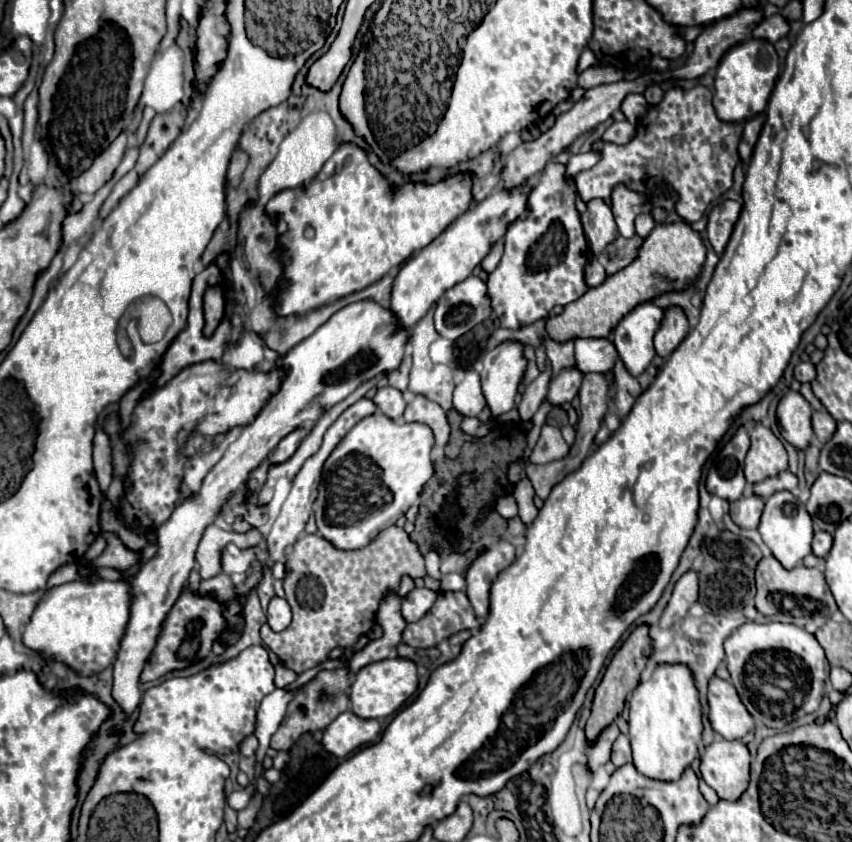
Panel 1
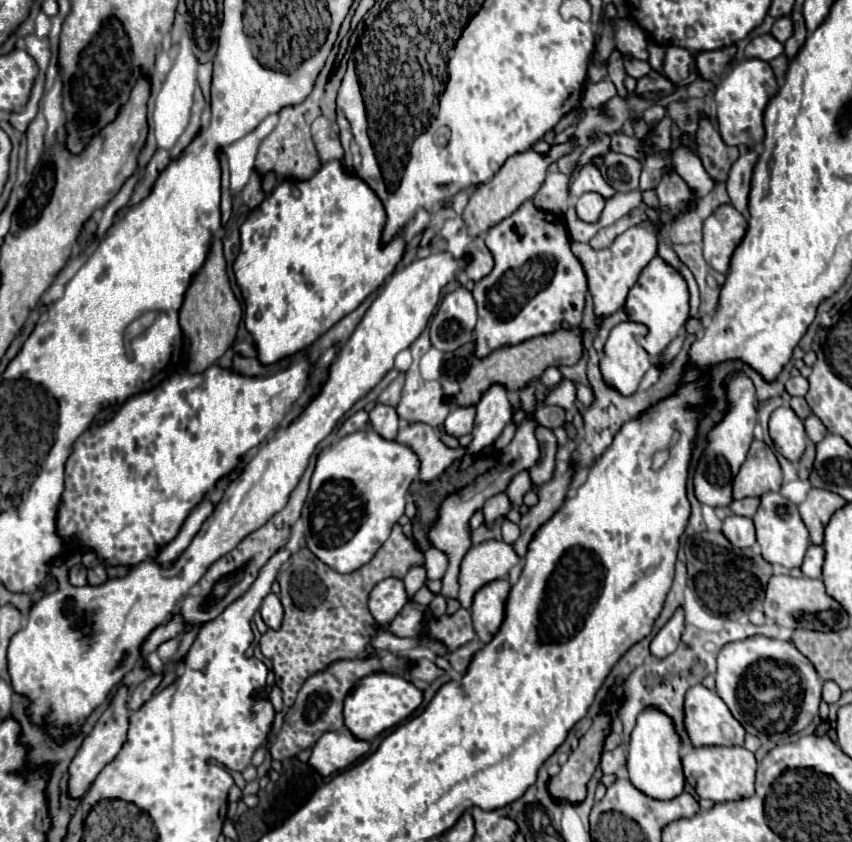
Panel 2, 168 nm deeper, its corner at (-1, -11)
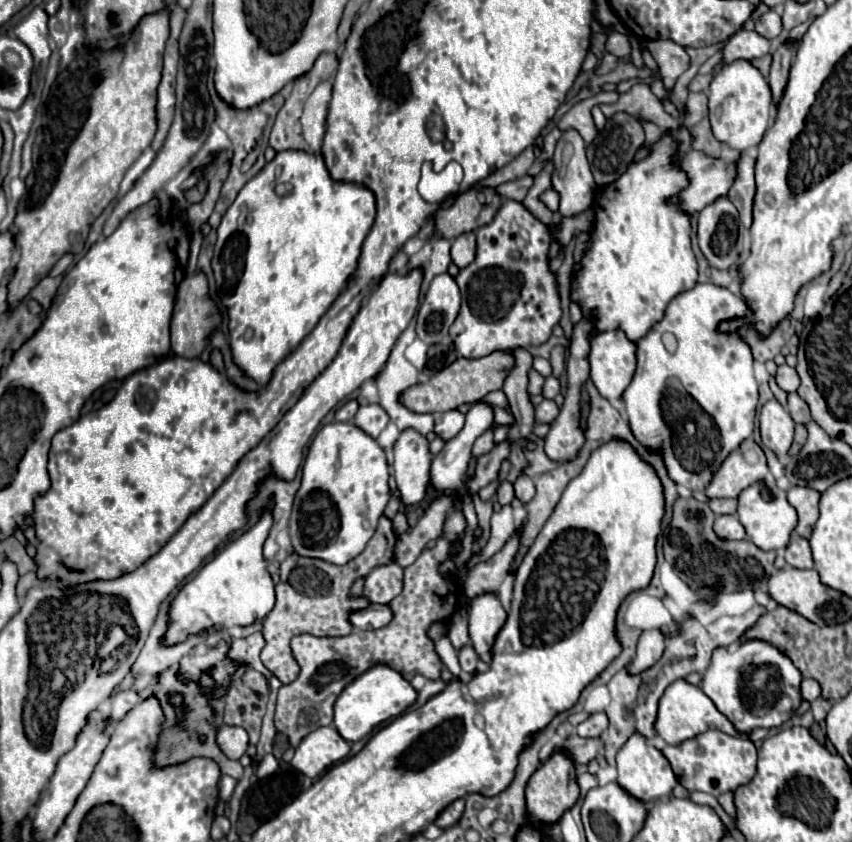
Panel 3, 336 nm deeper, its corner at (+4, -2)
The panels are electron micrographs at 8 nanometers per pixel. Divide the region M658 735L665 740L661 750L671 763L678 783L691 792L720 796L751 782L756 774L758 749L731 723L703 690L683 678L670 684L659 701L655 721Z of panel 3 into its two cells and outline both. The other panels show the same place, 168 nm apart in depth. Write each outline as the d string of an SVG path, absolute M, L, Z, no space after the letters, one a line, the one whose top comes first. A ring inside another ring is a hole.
M683 678L670 684L665 689L659 701L659 711L655 721L655 729L658 735L669 745L681 744L685 740L695 738L707 730L719 730L734 738L744 737L743 733L735 729L729 718L725 714L719 713L717 706L713 704L711 698L703 693L703 690L695 684L690 684Z
M707 730L681 744L665 743L664 757L671 763L673 773L678 783L691 792L704 792L712 796L720 796L725 792L734 792L739 786L751 782L756 774L758 749L748 737L734 738L719 730Z

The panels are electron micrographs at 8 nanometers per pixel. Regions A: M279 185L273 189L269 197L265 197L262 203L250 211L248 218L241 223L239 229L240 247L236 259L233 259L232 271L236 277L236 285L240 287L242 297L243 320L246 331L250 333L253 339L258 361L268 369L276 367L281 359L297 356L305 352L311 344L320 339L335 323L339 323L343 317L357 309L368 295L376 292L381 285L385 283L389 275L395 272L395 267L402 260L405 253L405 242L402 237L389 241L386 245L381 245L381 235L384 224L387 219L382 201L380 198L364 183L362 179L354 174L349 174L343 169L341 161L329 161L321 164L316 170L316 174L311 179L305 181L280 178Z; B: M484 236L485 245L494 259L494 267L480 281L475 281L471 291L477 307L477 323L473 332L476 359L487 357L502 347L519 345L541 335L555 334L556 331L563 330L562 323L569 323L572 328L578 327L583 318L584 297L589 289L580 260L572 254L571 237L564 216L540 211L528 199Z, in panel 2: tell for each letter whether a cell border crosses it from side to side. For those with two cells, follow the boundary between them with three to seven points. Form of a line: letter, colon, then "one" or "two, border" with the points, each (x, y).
A: one
B: one

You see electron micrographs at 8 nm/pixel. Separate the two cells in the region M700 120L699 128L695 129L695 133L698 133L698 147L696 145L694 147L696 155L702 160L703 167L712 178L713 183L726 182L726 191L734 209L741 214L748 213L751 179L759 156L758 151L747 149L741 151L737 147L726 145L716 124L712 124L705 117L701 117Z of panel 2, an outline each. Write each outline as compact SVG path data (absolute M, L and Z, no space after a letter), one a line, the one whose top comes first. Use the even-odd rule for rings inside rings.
M705 117L700 118L699 128L695 129L698 133L698 147L694 150L713 183L724 182L734 162L740 157L741 149L728 146L722 140L716 124L712 124Z
M744 149L733 163L726 182L726 191L736 211L748 213L749 194L753 169L758 159L758 151Z

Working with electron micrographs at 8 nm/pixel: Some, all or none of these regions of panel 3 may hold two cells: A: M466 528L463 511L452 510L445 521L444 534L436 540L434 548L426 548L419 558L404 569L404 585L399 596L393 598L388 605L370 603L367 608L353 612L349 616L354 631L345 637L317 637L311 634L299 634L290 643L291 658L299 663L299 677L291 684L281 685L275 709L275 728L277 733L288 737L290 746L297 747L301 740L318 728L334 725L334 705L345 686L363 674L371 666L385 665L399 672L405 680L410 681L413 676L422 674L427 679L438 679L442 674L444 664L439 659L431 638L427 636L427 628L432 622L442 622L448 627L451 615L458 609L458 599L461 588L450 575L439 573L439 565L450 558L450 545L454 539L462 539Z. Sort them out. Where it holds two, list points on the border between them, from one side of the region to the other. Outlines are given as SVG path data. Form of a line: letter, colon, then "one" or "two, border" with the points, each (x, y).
A: two, border (388, 604), (393, 614), (391, 620), (384, 626), (370, 630), (355, 630)

